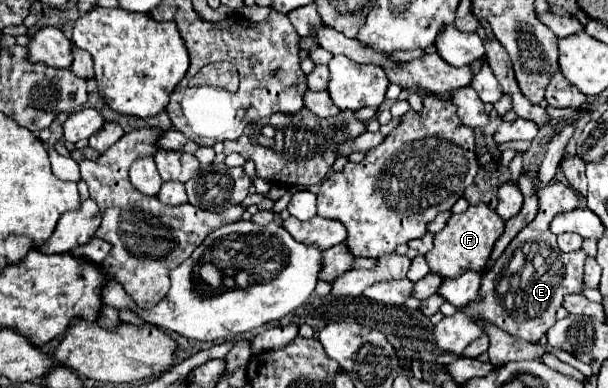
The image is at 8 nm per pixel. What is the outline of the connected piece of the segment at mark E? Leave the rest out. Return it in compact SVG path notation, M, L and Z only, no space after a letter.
M526 173L518 179L518 189L524 197L536 195L540 199L540 211L534 221L528 223L506 247L500 259L482 275L480 299L476 303L468 303L468 307L460 309L452 317L444 317L438 325L434 325L434 343L444 349L460 355L474 339L484 335L484 327L476 323L476 319L488 321L510 335L516 335L528 343L540 341L548 329L556 323L556 311L562 307L564 295L582 293L584 289L584 261L586 253L568 253L564 255L560 247L556 247L556 235L550 231L550 221L554 215L564 211L574 211L580 207L582 197L576 195L570 187L562 183L552 183L548 189L540 189Z

